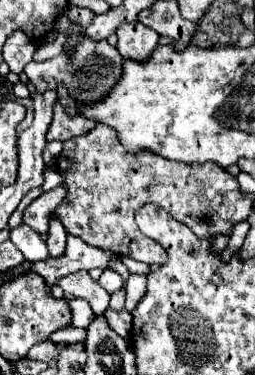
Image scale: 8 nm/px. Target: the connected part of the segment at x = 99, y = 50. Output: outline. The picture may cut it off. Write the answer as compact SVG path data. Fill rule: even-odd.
M82 37L82 41L78 43L78 47L72 53L62 53L54 59L48 59L44 63L28 63L24 73L28 75L28 79L34 83L34 87L38 91L46 91L46 89L56 89L56 83L62 81L70 95L76 99L76 103L92 103L102 99L120 79L122 73L122 55L118 53L116 47L108 45L108 41L92 41L88 37Z

